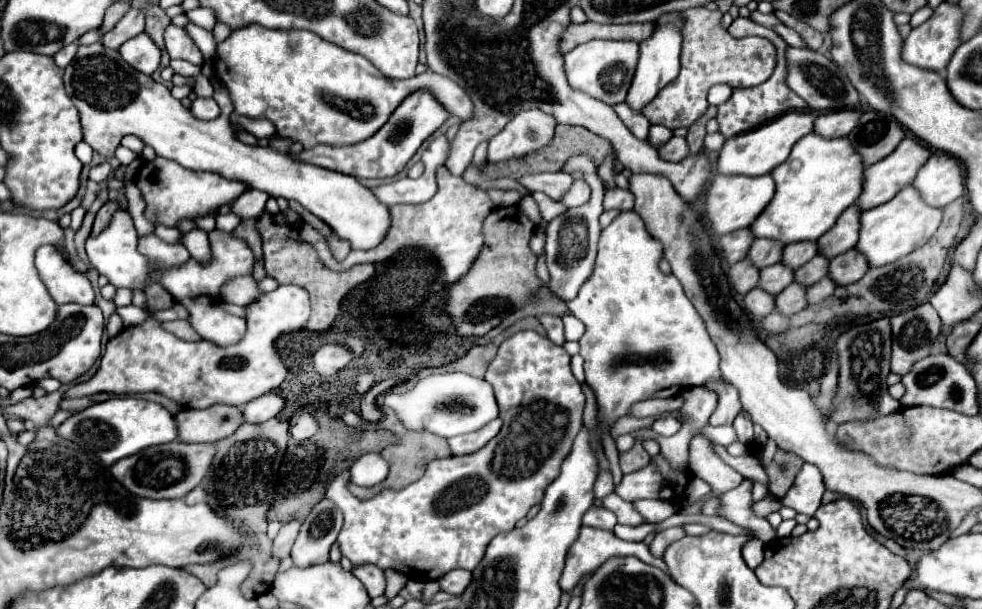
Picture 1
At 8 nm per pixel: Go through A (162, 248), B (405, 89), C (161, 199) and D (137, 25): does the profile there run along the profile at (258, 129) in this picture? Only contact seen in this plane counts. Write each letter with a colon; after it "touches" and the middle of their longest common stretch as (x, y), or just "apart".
A: apart
B: touches (258, 117)
C: apart
D: apart

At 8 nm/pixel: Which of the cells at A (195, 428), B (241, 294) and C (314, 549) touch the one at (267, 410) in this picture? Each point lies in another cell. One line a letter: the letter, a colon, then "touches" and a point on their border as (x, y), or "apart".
A: touches (243, 415)
B: apart
C: apart

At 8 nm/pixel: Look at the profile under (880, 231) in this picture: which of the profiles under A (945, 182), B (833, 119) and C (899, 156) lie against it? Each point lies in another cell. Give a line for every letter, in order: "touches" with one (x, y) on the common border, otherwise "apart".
A: touches (923, 199)
B: apart
C: touches (888, 200)

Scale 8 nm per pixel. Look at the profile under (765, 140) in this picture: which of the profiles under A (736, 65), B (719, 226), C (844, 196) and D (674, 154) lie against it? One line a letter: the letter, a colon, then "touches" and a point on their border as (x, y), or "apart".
A: apart
B: touches (743, 174)
C: touches (790, 150)
D: apart

